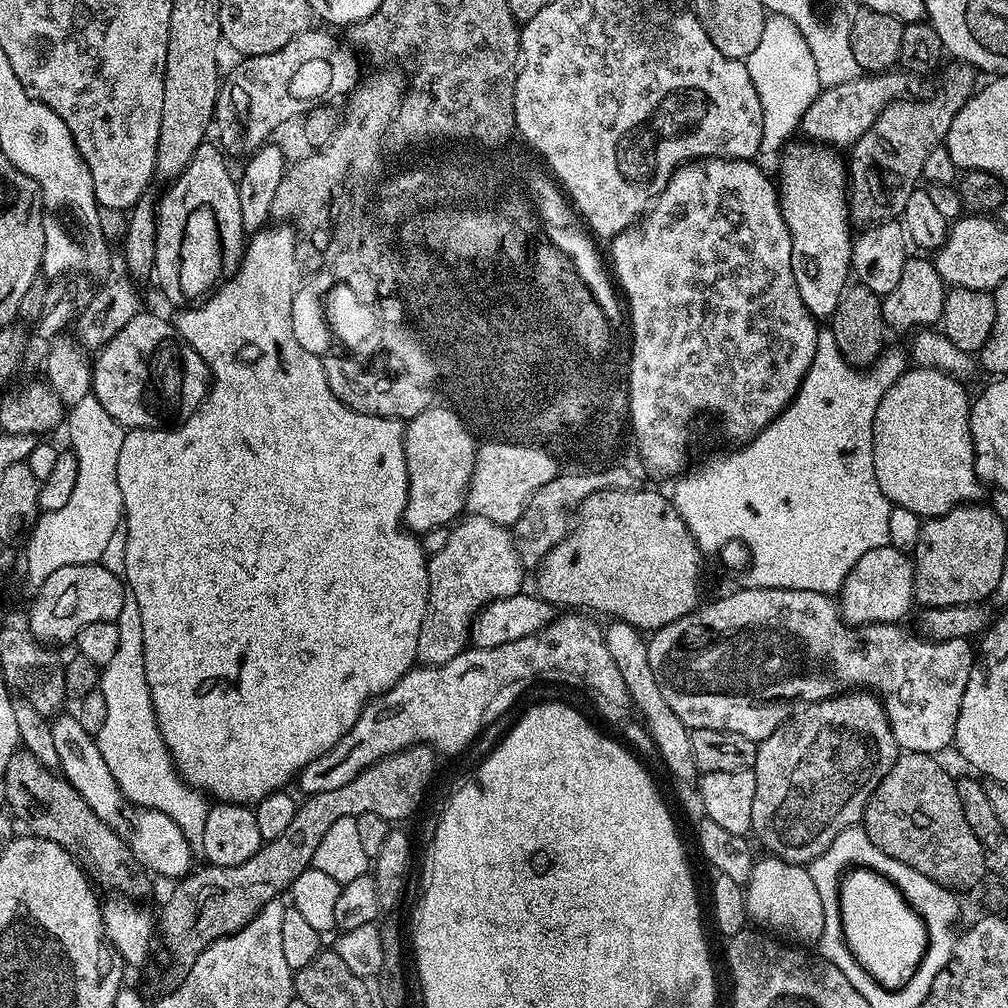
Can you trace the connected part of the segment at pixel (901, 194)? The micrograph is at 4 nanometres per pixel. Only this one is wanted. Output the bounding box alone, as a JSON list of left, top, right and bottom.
[846,62,978,225]

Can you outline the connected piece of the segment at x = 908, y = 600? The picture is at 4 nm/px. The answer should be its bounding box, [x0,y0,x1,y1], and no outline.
[838,543,914,626]

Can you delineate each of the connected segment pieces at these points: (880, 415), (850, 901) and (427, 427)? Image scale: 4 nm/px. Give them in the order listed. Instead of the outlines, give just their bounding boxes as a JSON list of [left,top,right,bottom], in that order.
[[872,367,982,518],[844,872,924,984],[403,407,478,534]]

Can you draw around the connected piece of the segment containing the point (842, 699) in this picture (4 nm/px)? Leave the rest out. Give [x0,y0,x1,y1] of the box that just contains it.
[750,690,897,865]

